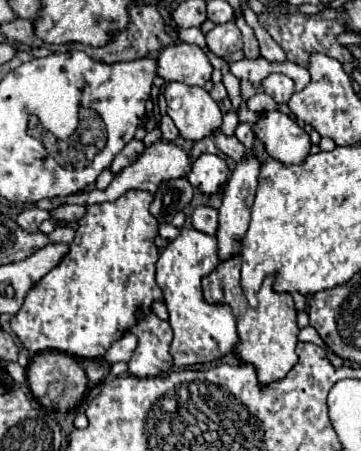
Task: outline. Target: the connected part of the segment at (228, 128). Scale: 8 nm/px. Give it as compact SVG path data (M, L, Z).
M229 111L225 117L223 117L223 125L221 125L221 133L225 133L227 137L231 137L231 135L235 135L235 127L237 127L237 113L233 113L233 111Z

